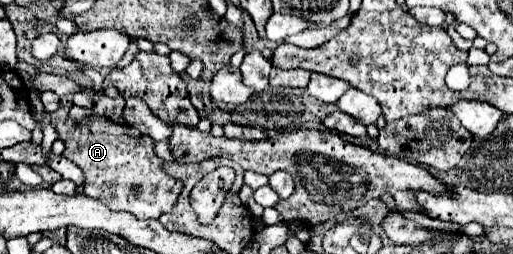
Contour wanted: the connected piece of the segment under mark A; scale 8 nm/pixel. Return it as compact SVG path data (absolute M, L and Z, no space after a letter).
M105 116L83 120L57 120L57 134L65 142L65 152L85 174L85 194L103 202L115 212L131 212L135 218L159 218L169 212L183 190L183 182L163 170L163 160L155 156L155 140L129 124L117 124Z

